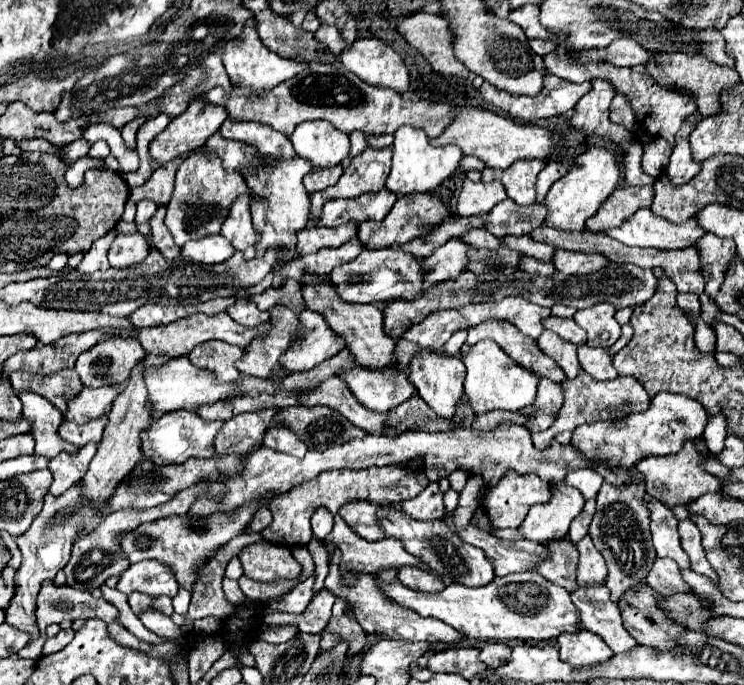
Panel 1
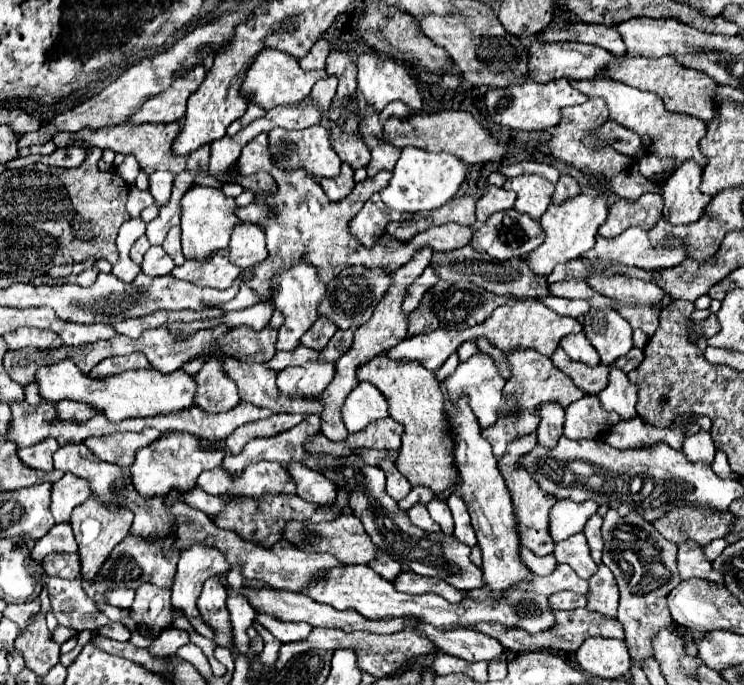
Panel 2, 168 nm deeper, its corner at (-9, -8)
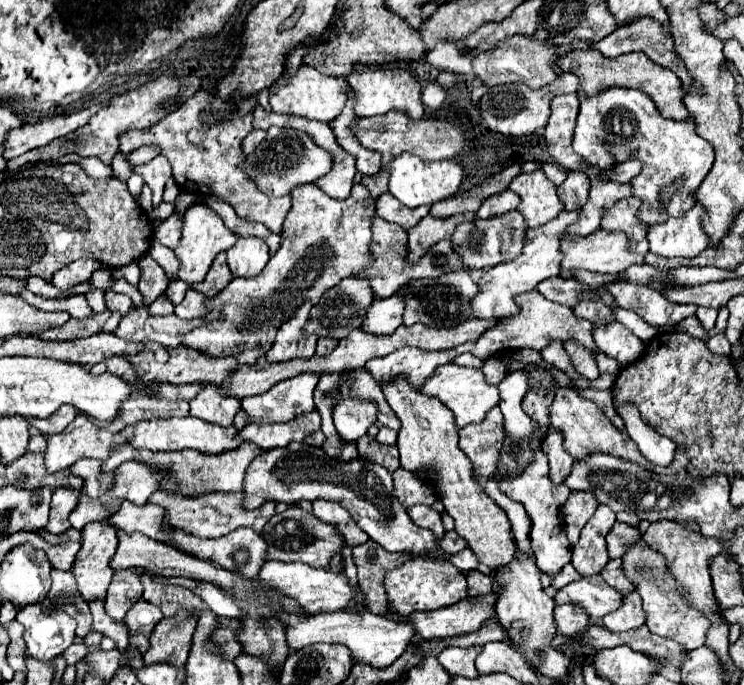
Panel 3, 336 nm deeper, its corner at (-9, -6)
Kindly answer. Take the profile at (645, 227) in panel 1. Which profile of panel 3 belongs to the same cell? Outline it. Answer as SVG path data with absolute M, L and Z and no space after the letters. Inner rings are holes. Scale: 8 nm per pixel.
M603 229L587 235L587 237L577 237L577 235L565 233L561 237L561 251L563 251L563 261L561 261L563 269L585 269L585 271L593 271L593 273L617 275L635 263L643 263L643 257L635 255L629 249L629 239L625 235L609 233Z

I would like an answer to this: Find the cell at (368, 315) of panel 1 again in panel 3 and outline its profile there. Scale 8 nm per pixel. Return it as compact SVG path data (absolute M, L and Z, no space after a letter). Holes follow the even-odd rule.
M403 377L393 383L381 385L381 389L387 397L387 403L403 423L397 439L401 467L407 471L417 471L421 467L427 469L425 481L437 491L447 513L455 519L455 531L469 543L471 551L483 565L491 569L491 573L497 573L503 565L509 565L515 559L515 539L511 533L511 523L505 511L501 511L501 507L497 507L493 499L489 499L489 495L483 491L483 485L473 479L473 465L457 445L459 437L453 413L435 397L427 397L421 391L413 389Z

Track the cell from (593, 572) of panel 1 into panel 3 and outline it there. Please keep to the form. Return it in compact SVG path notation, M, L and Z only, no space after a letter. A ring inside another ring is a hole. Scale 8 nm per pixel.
M631 593L623 597L623 603L617 611L609 613L603 617L603 623L609 631L613 633L623 633L623 631L631 631L631 629L639 629L641 625L645 625L645 611L641 607L641 595L639 593Z

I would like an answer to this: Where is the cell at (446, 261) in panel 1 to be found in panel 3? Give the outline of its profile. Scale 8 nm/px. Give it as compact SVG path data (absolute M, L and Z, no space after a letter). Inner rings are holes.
M391 295L387 299L375 299L365 315L365 323L361 329L369 335L391 335L399 325L403 317L405 303L399 295Z

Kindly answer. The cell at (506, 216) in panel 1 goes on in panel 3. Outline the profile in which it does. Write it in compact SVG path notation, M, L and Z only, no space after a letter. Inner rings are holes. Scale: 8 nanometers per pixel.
M509 211L505 215L495 215L489 219L475 219L469 223L459 223L451 235L455 253L461 255L463 267L467 269L489 269L501 261L515 259L521 253L525 237L525 219L519 211Z

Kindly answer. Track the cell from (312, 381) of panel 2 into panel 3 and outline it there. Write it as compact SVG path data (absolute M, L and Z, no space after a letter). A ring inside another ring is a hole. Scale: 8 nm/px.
M301 373L281 381L267 393L241 399L241 409L249 415L249 423L285 423L315 409L313 391L319 383L315 373Z

